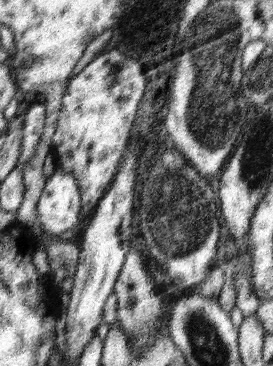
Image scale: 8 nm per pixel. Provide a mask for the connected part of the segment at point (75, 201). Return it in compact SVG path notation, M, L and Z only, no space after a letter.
M56 169L48 177L37 204L37 220L47 234L63 236L80 221L80 191L76 177Z

